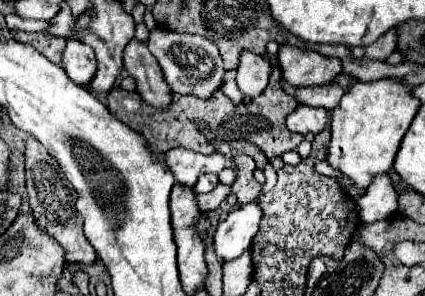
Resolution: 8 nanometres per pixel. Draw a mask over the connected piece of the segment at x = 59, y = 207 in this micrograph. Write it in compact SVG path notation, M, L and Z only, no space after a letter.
M32 137L26 141L24 157L26 157L26 191L30 197L30 211L32 211L32 217L36 219L36 225L62 245L66 263L94 263L96 251L86 241L82 233L80 215L74 207L76 191L68 183L68 179L62 175L56 159L52 159L52 155L48 155L48 151L44 151L44 147Z

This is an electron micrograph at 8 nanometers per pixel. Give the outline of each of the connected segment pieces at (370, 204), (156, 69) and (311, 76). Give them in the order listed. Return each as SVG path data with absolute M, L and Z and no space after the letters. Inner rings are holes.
M380 175L380 179L372 179L372 187L368 193L362 195L358 201L360 219L364 223L374 223L380 219L388 219L392 213L398 211L398 193L392 187L388 175Z
M132 39L124 49L124 69L136 81L136 93L154 109L168 109L172 101L172 89L164 81L158 61L148 51L146 43Z
M282 45L278 51L282 77L294 87L312 87L330 83L342 73L338 57L324 57L310 49Z

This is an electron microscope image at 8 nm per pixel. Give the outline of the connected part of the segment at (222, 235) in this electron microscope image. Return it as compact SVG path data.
M248 203L228 213L228 217L218 223L214 233L214 251L222 261L232 261L240 257L252 243L254 233L260 223L258 203Z

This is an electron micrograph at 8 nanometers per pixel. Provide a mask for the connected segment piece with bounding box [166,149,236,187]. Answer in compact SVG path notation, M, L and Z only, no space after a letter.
M170 149L166 153L166 163L174 173L176 181L190 187L196 183L200 173L220 173L224 167L231 167L236 173L233 159L218 153L202 155L190 149Z

